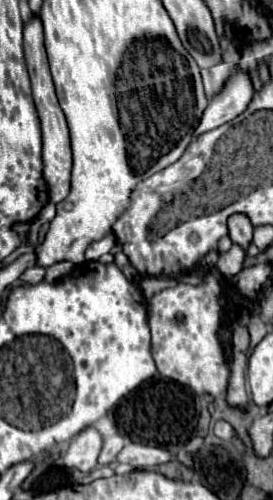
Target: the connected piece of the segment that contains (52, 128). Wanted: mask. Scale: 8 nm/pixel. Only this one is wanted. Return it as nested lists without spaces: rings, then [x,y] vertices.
[[[30,16],[30,20],[24,26],[24,58],[28,64],[30,80],[32,80],[32,94],[36,102],[36,110],[42,122],[42,140],[44,140],[44,178],[50,186],[50,200],[62,202],[70,192],[70,172],[72,172],[72,152],[70,152],[70,136],[64,112],[58,104],[54,82],[48,70],[48,58],[44,50],[44,34],[42,34],[42,22],[38,16]]]

